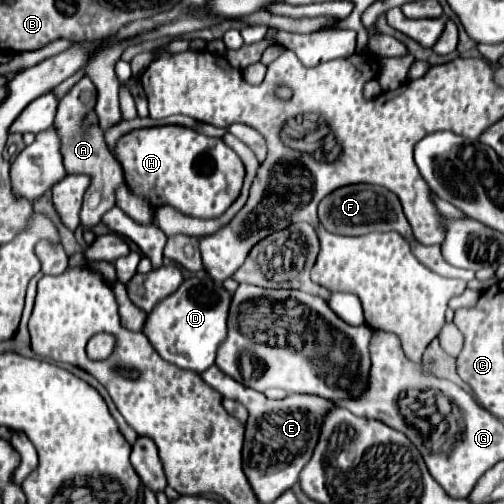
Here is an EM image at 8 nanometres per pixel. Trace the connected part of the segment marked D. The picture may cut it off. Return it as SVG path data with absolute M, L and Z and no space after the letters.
M189 277L177 291L167 295L153 307L143 325L143 335L149 339L161 359L195 373L207 371L215 363L215 351L225 339L225 319L231 303L231 293L211 279Z

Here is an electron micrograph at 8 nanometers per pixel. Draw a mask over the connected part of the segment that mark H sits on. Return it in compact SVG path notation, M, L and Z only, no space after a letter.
M181 125L145 127L123 135L113 151L125 171L129 189L149 201L153 209L171 205L177 211L201 219L221 217L239 197L245 167L239 155L229 149L223 139L201 135Z

